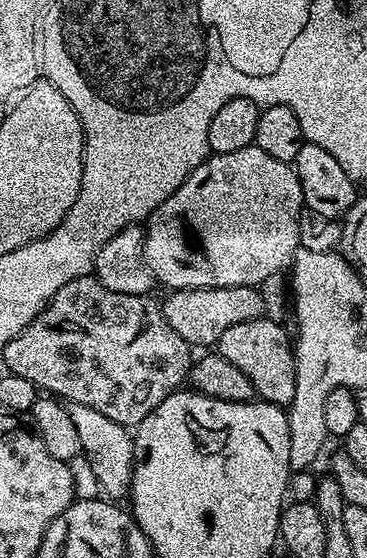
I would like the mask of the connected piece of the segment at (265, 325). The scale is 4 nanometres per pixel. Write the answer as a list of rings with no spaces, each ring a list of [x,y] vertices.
[[[262,317],[255,321],[243,321],[243,325],[231,325],[227,333],[223,333],[219,344],[219,353],[243,369],[247,377],[251,377],[254,392],[264,402],[288,405],[295,397],[295,347],[291,335],[284,331],[281,323]]]

